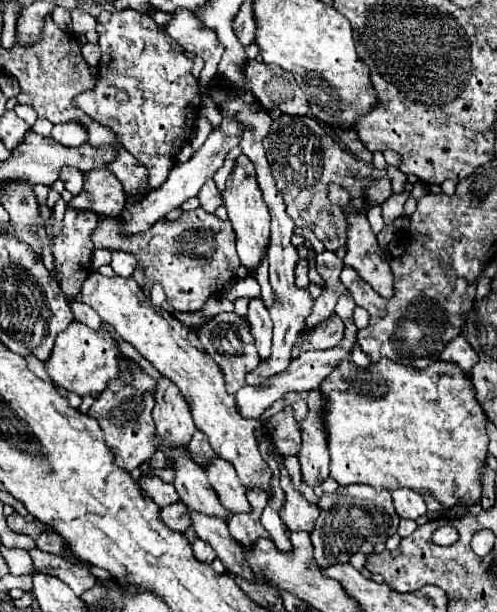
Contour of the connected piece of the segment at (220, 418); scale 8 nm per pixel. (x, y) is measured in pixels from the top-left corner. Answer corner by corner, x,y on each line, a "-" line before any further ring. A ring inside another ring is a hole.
91,273
81,289
81,295
85,305
93,307
97,315
105,323
113,325
113,329
127,343
131,343
163,377
171,379
179,387
181,395
189,403
197,429
209,437
213,451
235,467
241,483
247,489
257,487
271,497
269,481
273,473
267,461
263,461
259,453
259,443
255,437
255,433
261,431
263,425
259,419
241,417
235,397
225,393
225,381
221,377
221,369
217,369
217,363
207,355
197,333
185,327
183,323
179,323
161,307
153,307
153,303
139,289
133,277
109,279
109,277
103,277
101,273

